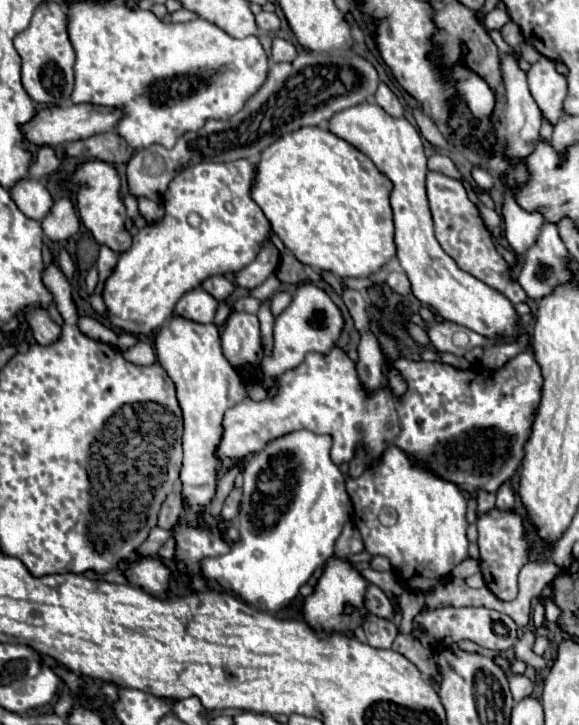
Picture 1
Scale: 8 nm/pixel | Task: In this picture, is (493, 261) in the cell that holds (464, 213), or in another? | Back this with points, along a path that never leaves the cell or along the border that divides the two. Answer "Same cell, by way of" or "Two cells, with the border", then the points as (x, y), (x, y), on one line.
Same cell, by way of (474, 236)

